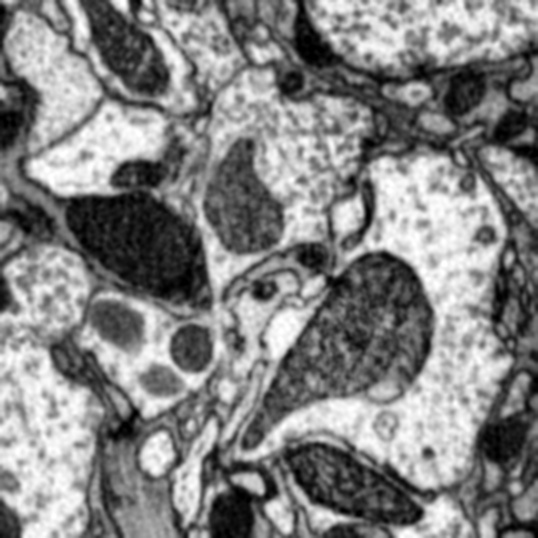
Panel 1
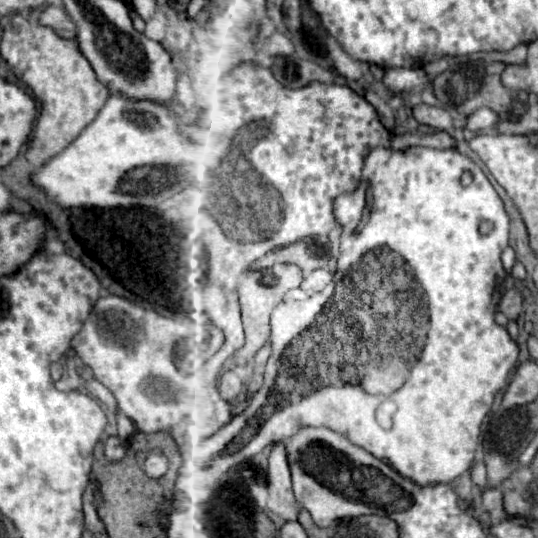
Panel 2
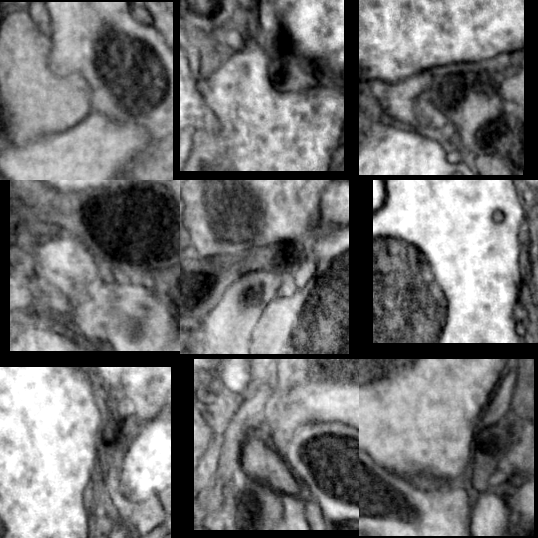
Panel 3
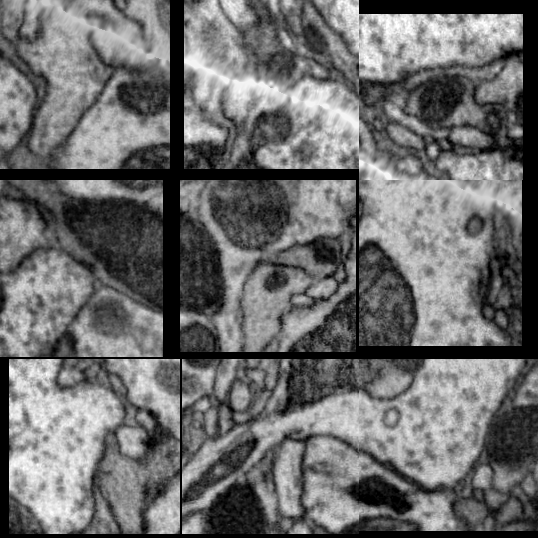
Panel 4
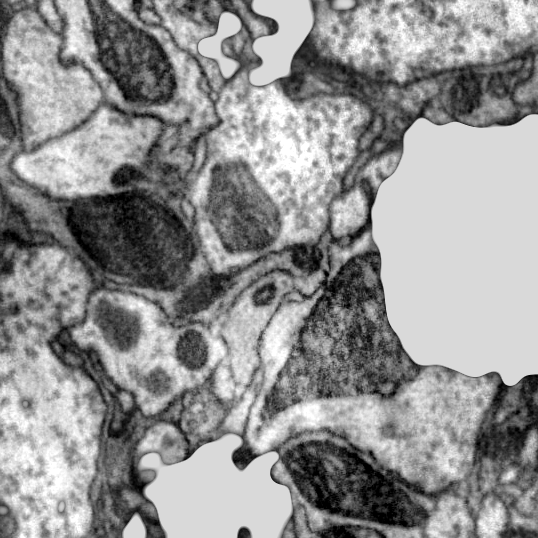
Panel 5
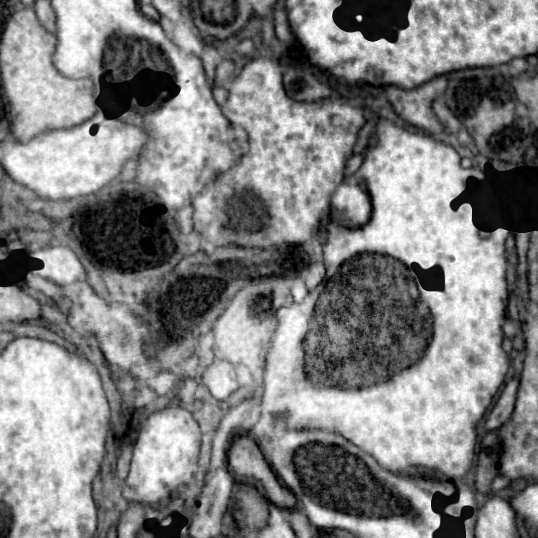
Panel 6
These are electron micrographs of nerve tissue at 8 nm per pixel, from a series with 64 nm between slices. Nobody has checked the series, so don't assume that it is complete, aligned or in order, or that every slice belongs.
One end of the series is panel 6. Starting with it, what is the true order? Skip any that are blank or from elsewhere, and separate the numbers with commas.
6, 3, 5, 1, 2, 4

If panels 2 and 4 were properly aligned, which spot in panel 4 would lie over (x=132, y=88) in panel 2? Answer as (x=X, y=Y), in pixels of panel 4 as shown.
(x=130, y=72)

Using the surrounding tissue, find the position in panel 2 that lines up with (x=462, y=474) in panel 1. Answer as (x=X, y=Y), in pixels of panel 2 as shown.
(x=463, y=466)

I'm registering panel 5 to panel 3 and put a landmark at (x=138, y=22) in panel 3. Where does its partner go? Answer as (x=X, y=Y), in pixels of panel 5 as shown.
(x=145, y=20)

